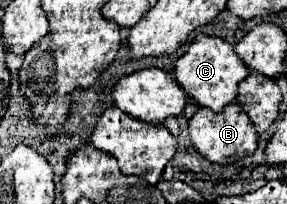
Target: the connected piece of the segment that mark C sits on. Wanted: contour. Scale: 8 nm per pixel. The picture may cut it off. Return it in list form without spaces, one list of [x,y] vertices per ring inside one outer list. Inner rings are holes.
[[[199,34],[189,50],[177,60],[175,64],[175,80],[179,86],[199,104],[205,108],[211,108],[213,112],[221,112],[223,106],[231,104],[237,98],[237,84],[247,78],[249,68],[243,64],[243,60],[235,54],[233,46],[217,36]]]

